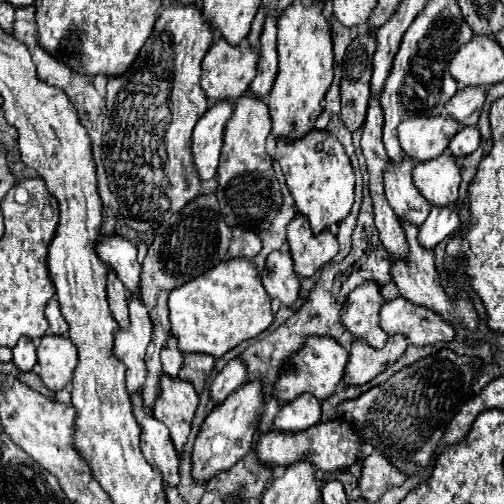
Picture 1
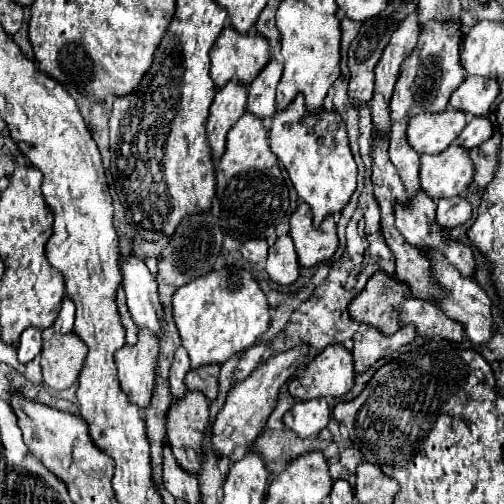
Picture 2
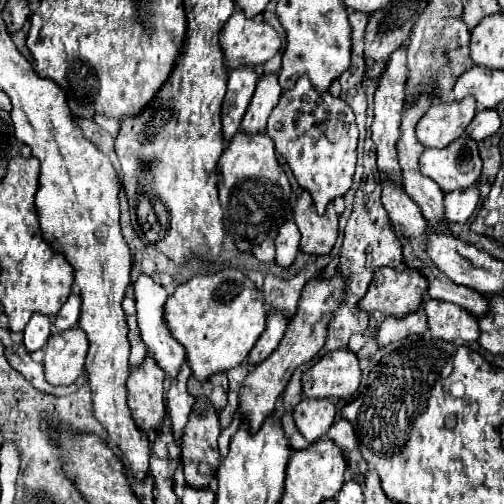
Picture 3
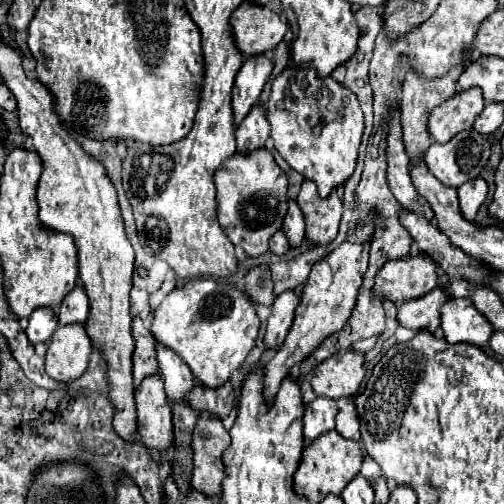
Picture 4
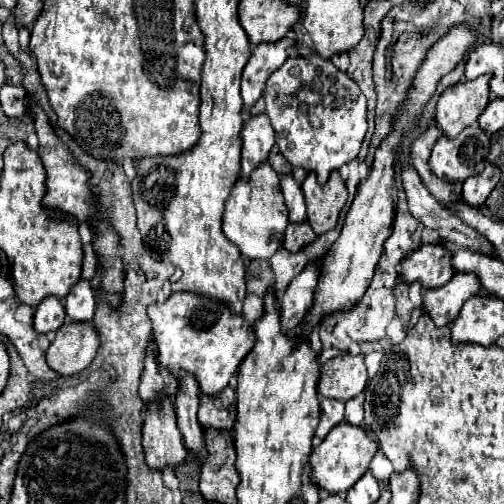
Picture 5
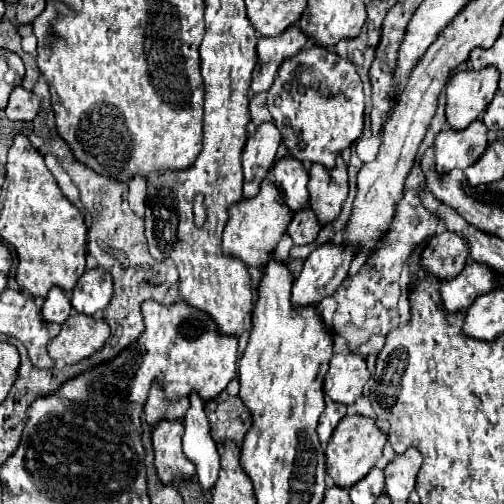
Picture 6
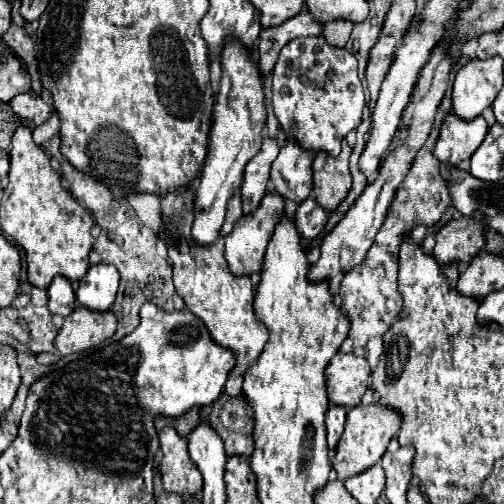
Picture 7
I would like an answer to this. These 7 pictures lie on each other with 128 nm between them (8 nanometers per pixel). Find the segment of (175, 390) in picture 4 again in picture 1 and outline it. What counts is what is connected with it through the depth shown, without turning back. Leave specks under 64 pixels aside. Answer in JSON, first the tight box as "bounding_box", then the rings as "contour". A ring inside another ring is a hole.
{"bounding_box":[96,234,140,294],"contour":[[[114,234],[114,236],[100,236],[96,242],[96,254],[104,260],[122,280],[130,294],[140,292],[140,262],[136,260],[136,246]]]}

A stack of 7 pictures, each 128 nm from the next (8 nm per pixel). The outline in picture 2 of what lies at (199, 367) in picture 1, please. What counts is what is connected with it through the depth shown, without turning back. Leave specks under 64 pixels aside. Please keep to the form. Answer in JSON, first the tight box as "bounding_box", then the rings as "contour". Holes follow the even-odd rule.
{"bounding_box":[184,364,220,400],"contour":[[[220,364],[194,368],[186,374],[184,384],[188,390],[200,390],[208,400],[214,400],[216,390],[218,390],[218,372],[220,372]]]}

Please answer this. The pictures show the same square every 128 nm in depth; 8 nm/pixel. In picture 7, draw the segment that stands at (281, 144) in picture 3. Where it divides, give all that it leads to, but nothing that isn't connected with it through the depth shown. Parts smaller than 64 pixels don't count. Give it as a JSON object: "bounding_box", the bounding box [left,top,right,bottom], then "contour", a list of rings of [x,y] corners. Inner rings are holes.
{"bounding_box":[272,36,364,158],"contour":[[[322,36],[306,38],[306,40],[292,40],[280,52],[280,58],[272,72],[272,108],[282,126],[282,130],[298,142],[300,148],[312,152],[326,152],[328,156],[336,158],[340,154],[340,144],[350,130],[356,130],[362,122],[362,108],[364,108],[364,90],[358,78],[358,62],[352,52],[346,48],[330,46]]]}

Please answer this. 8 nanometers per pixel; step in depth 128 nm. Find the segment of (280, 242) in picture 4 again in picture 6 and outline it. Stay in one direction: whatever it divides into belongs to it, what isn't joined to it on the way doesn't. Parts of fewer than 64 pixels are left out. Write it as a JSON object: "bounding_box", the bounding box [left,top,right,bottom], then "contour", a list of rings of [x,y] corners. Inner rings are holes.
{"bounding_box":[288,208,320,246],"contour":[[[310,208],[296,212],[292,218],[292,224],[288,226],[288,234],[296,246],[304,246],[304,244],[314,242],[318,232],[320,232],[320,224],[318,224],[316,216],[312,216]]]}

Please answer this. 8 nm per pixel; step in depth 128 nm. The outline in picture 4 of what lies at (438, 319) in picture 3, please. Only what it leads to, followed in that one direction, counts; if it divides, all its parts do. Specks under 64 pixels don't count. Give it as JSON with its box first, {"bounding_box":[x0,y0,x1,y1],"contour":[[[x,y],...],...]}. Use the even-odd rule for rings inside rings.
{"bounding_box":[440,300,492,346],"contour":[[[446,300],[440,308],[440,328],[444,332],[444,340],[448,344],[468,342],[474,346],[484,346],[490,340],[492,326],[476,308],[472,308],[470,300]]]}

